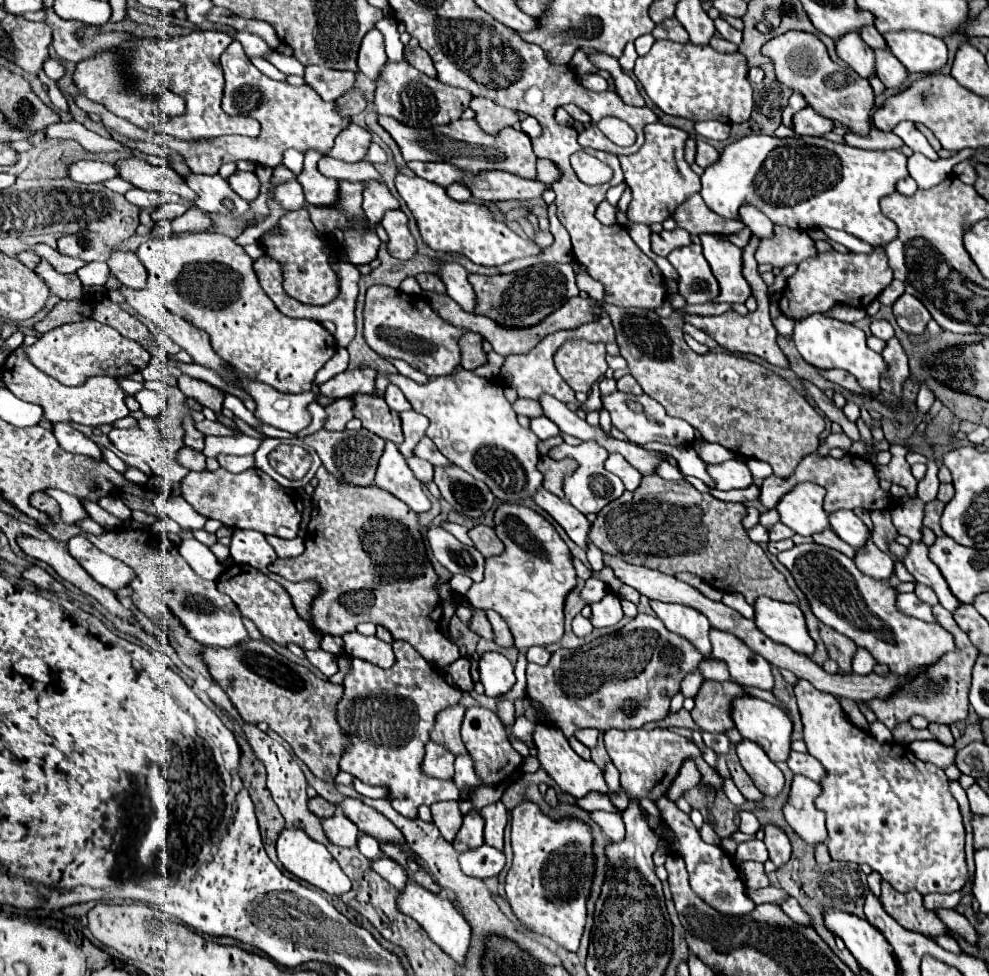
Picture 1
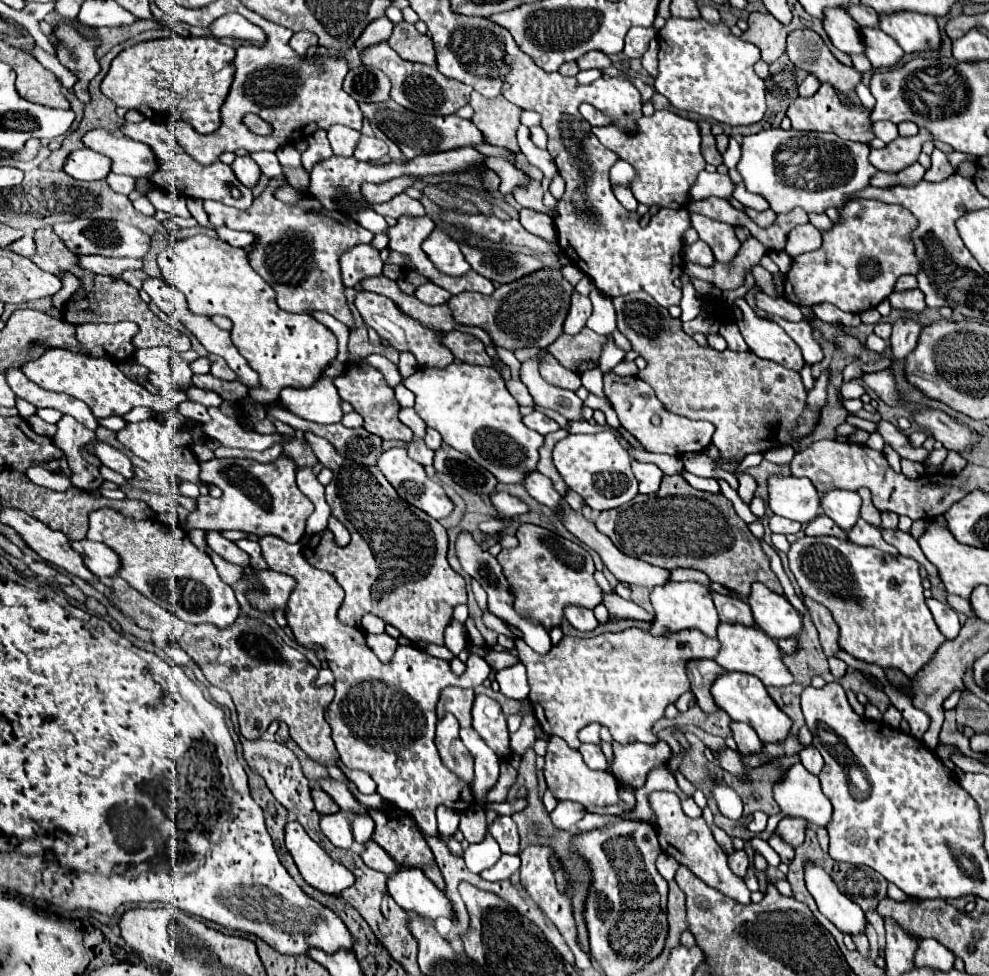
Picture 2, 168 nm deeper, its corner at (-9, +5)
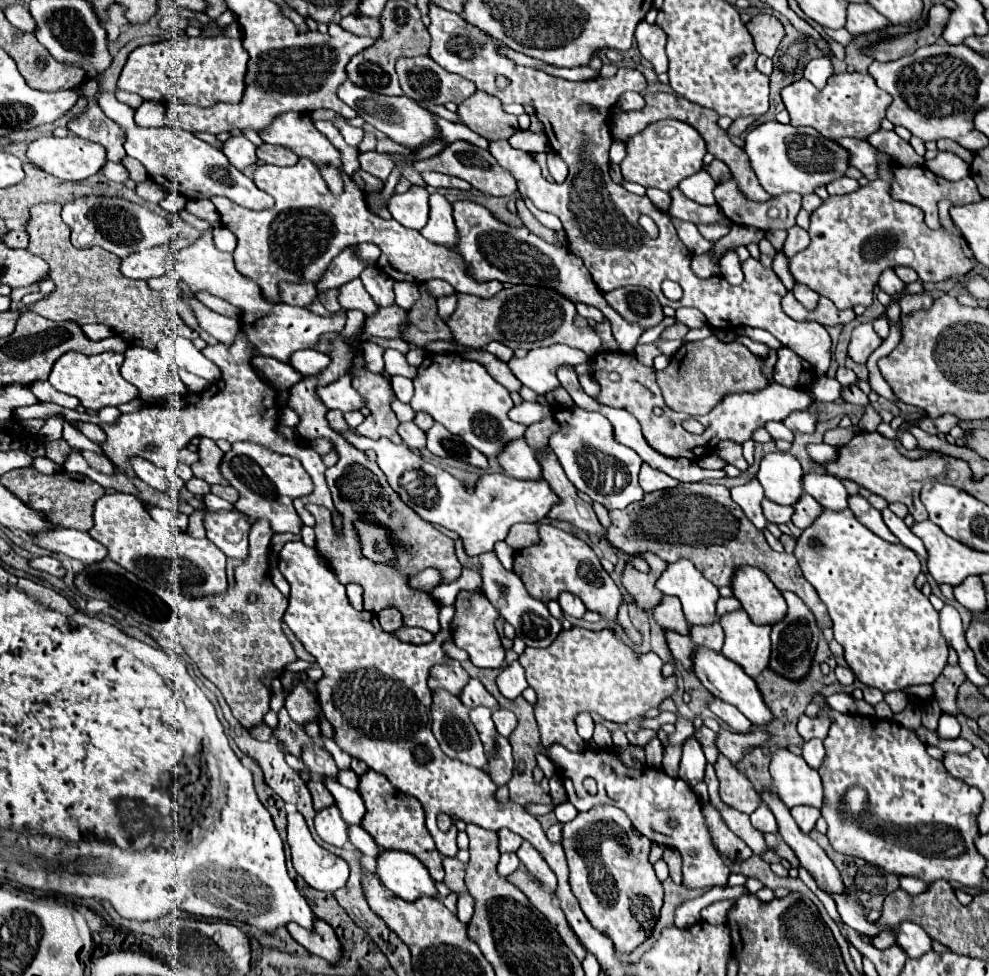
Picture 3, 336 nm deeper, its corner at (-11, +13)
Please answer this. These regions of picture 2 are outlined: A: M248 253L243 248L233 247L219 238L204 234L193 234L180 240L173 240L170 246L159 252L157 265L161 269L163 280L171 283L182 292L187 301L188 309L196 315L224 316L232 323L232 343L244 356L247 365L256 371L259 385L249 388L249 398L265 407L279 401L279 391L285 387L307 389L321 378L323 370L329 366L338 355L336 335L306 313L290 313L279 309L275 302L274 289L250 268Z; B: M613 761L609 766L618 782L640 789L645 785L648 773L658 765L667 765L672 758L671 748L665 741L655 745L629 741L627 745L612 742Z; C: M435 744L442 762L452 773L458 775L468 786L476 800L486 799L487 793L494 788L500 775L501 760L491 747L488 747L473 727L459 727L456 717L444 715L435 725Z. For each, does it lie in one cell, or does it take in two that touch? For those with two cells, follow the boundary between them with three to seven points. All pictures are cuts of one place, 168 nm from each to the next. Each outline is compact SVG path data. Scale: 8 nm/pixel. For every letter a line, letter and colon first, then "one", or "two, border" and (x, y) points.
A: one
B: one
C: two, border (460, 728), (458, 730), (459, 738), (469, 752), (474, 764), (471, 786)

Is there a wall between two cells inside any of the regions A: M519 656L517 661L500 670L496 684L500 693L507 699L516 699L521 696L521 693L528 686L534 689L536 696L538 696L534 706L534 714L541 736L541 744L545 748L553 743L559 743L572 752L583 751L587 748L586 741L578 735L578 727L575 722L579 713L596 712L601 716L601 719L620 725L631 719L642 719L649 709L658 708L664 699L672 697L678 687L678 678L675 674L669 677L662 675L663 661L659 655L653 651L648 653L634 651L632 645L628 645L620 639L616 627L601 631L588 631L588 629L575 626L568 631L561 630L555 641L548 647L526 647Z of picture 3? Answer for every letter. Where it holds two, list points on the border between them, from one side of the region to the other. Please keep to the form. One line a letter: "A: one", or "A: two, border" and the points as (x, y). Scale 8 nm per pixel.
A: two, border (517, 660), (524, 669), (525, 680), (528, 685)

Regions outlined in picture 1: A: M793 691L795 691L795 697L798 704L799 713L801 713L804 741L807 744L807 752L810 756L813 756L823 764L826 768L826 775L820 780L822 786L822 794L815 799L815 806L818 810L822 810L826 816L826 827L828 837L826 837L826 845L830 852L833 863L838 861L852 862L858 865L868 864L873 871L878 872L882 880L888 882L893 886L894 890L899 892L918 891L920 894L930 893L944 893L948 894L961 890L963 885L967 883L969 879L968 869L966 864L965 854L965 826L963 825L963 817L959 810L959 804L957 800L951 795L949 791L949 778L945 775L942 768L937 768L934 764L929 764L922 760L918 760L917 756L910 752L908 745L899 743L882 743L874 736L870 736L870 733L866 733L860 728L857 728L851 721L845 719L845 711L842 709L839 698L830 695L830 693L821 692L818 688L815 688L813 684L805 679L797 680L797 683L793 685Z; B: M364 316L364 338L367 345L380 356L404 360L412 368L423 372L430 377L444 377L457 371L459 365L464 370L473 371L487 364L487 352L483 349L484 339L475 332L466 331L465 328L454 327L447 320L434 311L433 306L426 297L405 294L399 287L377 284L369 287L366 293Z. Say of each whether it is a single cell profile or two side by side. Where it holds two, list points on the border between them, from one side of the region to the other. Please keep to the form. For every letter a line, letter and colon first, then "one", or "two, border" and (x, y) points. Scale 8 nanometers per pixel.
A: one
B: two, border (466, 331), (459, 339), (461, 364)

